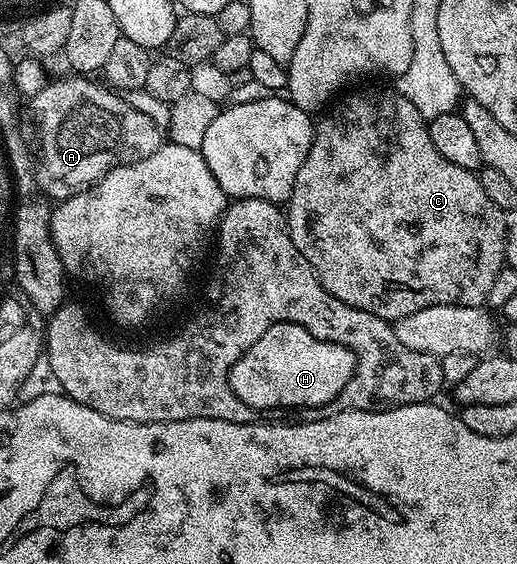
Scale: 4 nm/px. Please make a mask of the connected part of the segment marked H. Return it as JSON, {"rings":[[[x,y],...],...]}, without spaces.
{"rings":[[[280,321],[275,323],[248,349],[233,365],[229,372],[235,395],[252,409],[313,409],[316,405],[330,405],[336,402],[337,396],[351,383],[357,370],[357,357],[347,347],[323,339],[315,339],[311,331],[301,325]]]}

